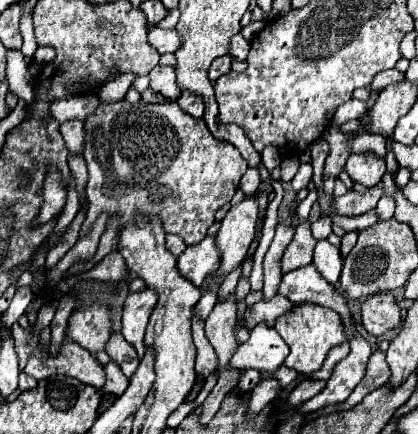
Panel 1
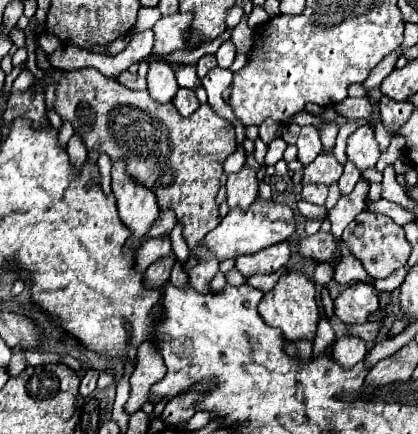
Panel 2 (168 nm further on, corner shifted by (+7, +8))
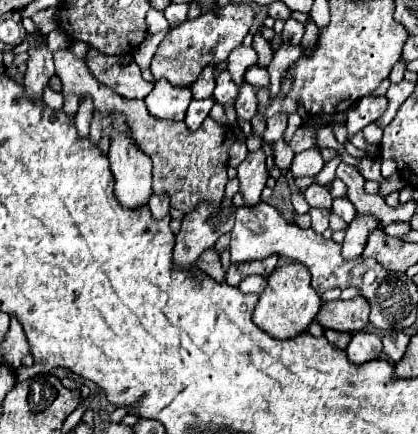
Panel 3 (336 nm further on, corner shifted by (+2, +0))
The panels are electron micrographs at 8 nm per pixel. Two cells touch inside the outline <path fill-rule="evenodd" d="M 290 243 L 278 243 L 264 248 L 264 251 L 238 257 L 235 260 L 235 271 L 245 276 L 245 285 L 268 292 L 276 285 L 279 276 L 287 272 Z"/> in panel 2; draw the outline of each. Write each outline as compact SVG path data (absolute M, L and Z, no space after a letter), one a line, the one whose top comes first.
M278 243L264 248L264 251L255 252L251 255L238 257L235 260L235 271L239 271L245 277L252 274L273 274L286 267L289 261L290 243Z
M287 267L281 268L281 271L274 272L273 274L252 274L248 277L245 277L245 285L252 286L260 290L261 293L268 292L276 285L277 279L279 276L282 276L284 272L287 272Z

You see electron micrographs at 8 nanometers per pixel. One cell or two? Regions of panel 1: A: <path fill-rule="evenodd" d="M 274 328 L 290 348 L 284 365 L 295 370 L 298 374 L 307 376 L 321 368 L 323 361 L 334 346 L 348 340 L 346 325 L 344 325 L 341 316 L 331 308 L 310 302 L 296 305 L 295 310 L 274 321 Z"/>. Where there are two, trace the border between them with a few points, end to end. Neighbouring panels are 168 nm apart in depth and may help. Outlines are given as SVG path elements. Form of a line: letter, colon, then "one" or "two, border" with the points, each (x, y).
A: one

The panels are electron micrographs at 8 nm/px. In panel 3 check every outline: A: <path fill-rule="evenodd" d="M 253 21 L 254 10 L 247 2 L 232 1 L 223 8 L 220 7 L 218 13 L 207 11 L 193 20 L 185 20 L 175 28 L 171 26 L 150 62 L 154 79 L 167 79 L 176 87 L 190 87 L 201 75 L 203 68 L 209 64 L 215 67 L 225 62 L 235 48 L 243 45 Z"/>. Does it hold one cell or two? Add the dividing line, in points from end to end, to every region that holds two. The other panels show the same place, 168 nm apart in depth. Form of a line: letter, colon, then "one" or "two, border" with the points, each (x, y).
A: one

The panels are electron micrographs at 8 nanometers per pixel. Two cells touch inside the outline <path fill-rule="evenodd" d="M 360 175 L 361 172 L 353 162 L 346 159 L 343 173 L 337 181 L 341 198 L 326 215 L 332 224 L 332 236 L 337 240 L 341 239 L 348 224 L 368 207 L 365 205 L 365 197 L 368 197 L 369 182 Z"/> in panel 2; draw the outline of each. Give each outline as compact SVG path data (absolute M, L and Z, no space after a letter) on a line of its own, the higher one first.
M346 159L346 164L343 167L343 173L340 176L340 179L337 181L337 185L340 191L340 195L348 195L351 190L354 190L356 183L361 179L361 172L353 162L349 159Z
M361 178L350 194L341 196L332 210L327 211L327 219L332 224L331 233L335 239L341 239L348 224L367 209L365 197L368 197L369 182Z

